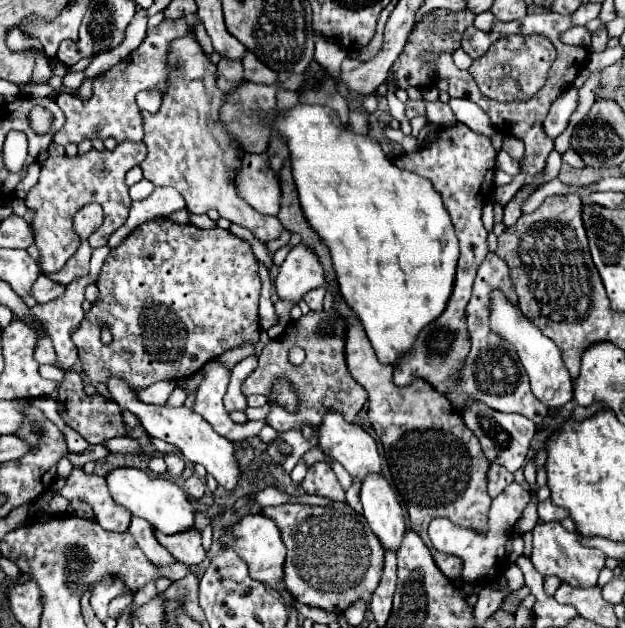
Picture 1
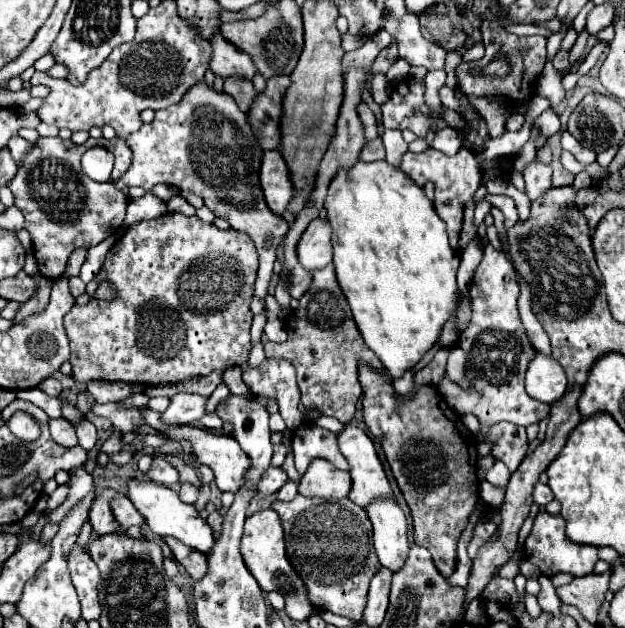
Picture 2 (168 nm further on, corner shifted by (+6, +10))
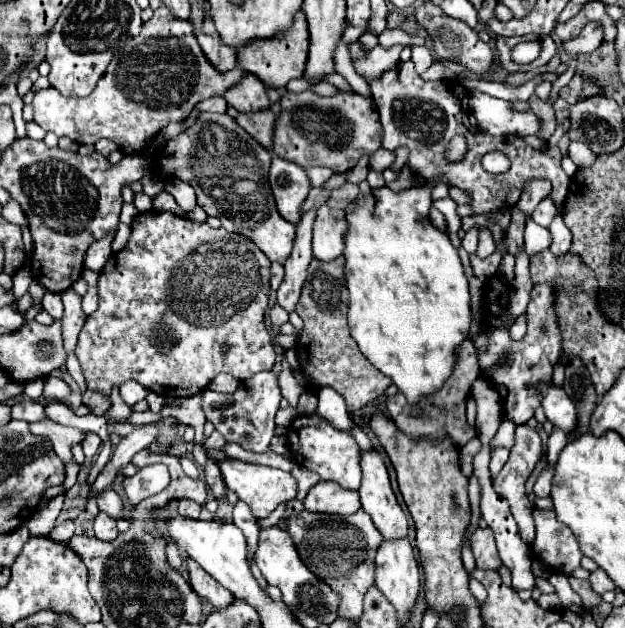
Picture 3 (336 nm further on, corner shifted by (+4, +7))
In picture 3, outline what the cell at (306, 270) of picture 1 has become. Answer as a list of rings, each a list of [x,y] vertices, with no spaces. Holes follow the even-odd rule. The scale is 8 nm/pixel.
[[[322,205],[318,209],[316,221],[314,221],[314,241],[312,251],[314,259],[318,261],[334,261],[344,251],[344,231],[346,223],[342,221],[342,209],[332,209],[328,205]]]

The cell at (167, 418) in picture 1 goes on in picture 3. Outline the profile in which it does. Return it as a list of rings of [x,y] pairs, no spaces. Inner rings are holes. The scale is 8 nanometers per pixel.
[[[232,457],[218,461],[218,467],[220,467],[226,487],[230,491],[234,491],[238,495],[238,499],[242,499],[250,507],[250,511],[256,519],[268,517],[276,509],[278,503],[292,501],[296,497],[296,481],[290,473],[286,473],[282,469],[264,467],[264,465],[256,465],[256,463],[248,463],[248,461],[232,459]]]

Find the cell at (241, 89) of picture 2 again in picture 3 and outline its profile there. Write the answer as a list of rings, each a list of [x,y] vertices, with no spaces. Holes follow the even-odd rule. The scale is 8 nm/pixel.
[[[260,109],[250,113],[238,113],[236,117],[238,125],[246,129],[256,141],[260,141],[266,149],[272,145],[272,125],[274,125],[274,113],[272,109]]]

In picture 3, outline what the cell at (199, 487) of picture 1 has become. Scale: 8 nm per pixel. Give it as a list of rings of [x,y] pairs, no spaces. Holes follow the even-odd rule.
[[[180,499],[180,505],[178,505],[178,513],[180,513],[180,515],[198,519],[200,511],[202,511],[202,507],[200,507],[198,503],[194,503],[194,501],[190,501],[190,499]]]

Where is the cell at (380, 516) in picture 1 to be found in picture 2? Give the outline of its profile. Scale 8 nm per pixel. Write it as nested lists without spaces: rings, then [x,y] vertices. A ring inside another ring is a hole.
[[[376,500],[366,508],[366,514],[374,526],[374,548],[384,568],[396,572],[408,560],[408,536],[406,516],[392,500]]]

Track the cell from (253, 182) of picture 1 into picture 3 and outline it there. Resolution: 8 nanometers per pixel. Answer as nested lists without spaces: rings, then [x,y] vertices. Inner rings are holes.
[[[274,157],[272,167],[270,167],[270,187],[272,187],[274,199],[276,199],[278,213],[286,221],[298,223],[298,219],[302,215],[300,207],[310,191],[306,171],[296,163]]]

